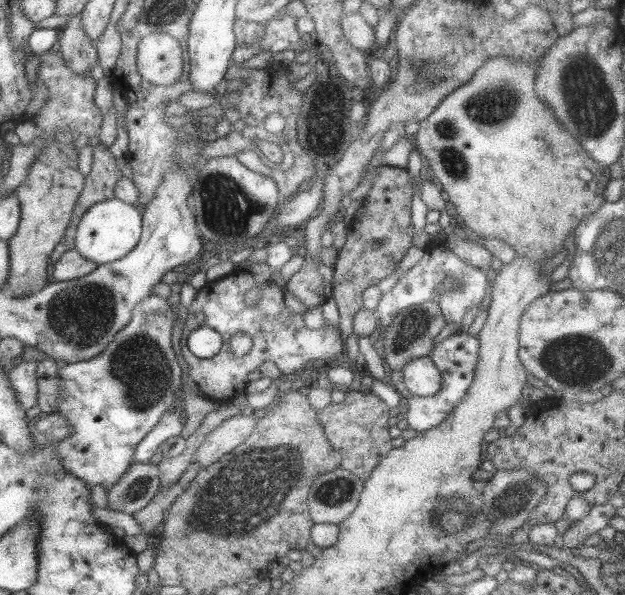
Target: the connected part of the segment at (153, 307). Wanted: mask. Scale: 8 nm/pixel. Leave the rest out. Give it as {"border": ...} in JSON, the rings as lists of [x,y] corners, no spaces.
{"border":[[[153,294],[135,311],[134,320],[116,335],[116,339],[104,353],[92,360],[63,363],[60,370],[60,413],[70,418],[74,428],[74,433],[57,446],[60,460],[72,474],[80,476],[92,486],[104,485],[108,490],[132,468],[138,446],[160,424],[164,414],[180,404],[180,394],[184,386],[184,368],[178,360],[178,352],[174,350],[172,342],[174,326],[179,320],[177,308],[166,298]]]}

